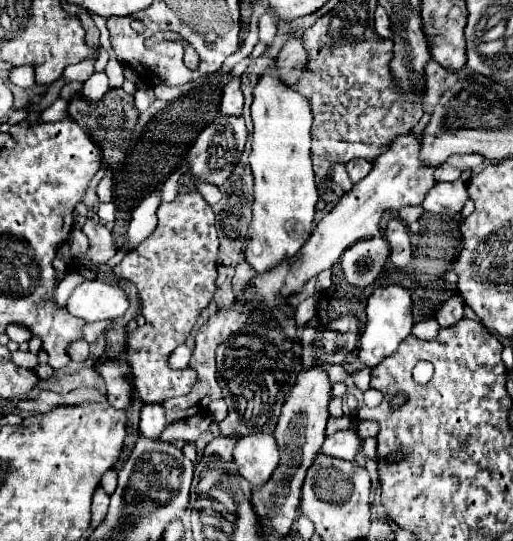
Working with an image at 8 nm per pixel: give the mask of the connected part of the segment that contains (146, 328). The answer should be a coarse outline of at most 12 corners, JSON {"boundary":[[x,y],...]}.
{"boundary":[[192,187],[114,273],[146,323],[128,365],[144,405],[188,395],[168,369],[216,291],[212,207]]}

